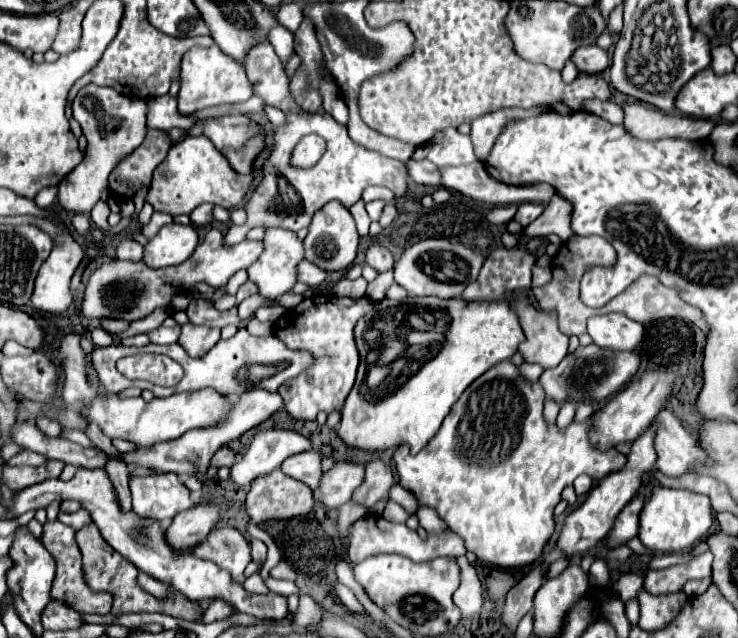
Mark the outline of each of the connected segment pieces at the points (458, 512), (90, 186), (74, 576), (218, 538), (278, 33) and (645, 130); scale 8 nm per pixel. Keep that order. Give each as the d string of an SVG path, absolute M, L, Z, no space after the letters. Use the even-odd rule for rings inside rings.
M502 361L498 365L494 365L492 369L488 369L484 375L480 375L480 379L476 379L472 383L472 387L468 387L468 391L464 391L464 395L456 401L456 407L452 407L452 411L448 413L448 419L444 419L442 423L442 429L440 433L418 453L418 455L410 455L410 447L408 445L400 445L394 453L394 461L396 461L396 469L398 469L398 477L400 477L400 485L408 491L412 491L418 499L418 505L426 505L426 507L432 507L438 511L438 515L444 519L444 523L454 531L458 533L462 539L464 539L464 545L468 551L474 551L478 555L478 559L486 561L484 557L496 557L496 563L500 565L532 565L542 549L546 547L548 539L552 537L554 533L554 507L556 503L560 501L560 493L566 485L572 485L574 479L578 475L590 475L594 481L600 481L604 479L606 475L614 473L614 471L620 471L626 463L626 457L622 457L622 453L618 453L614 447L612 449L596 449L596 445L590 441L590 431L594 431L594 421L592 417L588 417L586 421L572 421L568 427L560 429L556 423L548 423L542 415L542 409L544 409L544 387L540 387L538 381L528 381L520 375L518 367L512 365L510 361ZM470 441L486 441L486 449L484 445L480 447L480 459L476 457L464 457L460 453L460 447L458 445L470 445Z
M86 85L78 91L72 103L74 119L80 123L84 137L88 139L88 149L82 163L68 173L58 185L58 201L68 211L90 213L94 203L100 199L102 189L108 183L110 171L118 161L128 157L146 137L146 101L126 99L110 87Z
M54 521L54 523L46 523L44 525L44 535L42 535L42 543L44 547L54 555L56 559L56 579L54 579L54 585L52 585L52 593L50 597L52 599L60 599L64 603L68 603L70 607L74 607L76 611L80 613L98 613L98 615L106 615L110 613L112 609L112 595L110 593L98 593L98 591L92 591L84 579L84 571L82 571L82 553L80 553L80 547L76 543L76 537L74 537L74 529L60 523L60 521Z
M222 527L214 529L208 539L192 547L190 551L194 557L212 561L220 569L228 571L234 583L244 585L244 569L252 561L250 557L250 543L248 539L234 527Z
M276 25L270 31L270 37L268 39L270 39L276 55L280 57L282 65L286 67L288 65L288 59L294 55L294 35L292 35L292 31L288 31L282 25Z
M626 105L624 127L630 135L644 141L656 139L706 139L712 133L712 119L692 119L684 115L666 115L648 105Z

